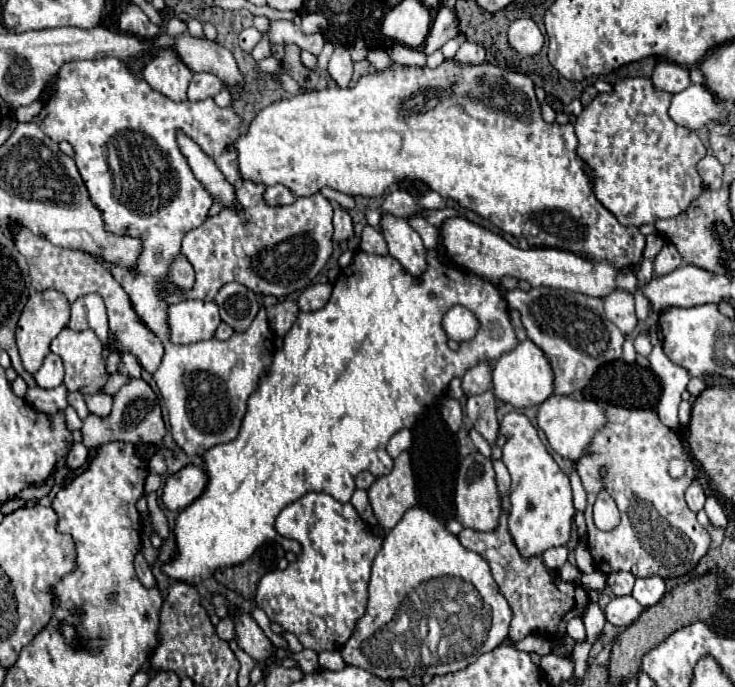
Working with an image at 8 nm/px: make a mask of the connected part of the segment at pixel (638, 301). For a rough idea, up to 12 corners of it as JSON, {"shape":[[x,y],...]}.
{"shape":[[635,291],[635,305],[639,323],[645,323],[649,317],[649,303],[641,295]]}

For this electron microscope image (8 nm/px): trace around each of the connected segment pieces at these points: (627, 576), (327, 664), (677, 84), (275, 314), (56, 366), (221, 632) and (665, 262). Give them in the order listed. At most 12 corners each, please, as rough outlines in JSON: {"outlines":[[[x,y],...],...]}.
{"outlines":[[[611,573],[607,585],[615,597],[631,595],[635,577]],[[323,651],[319,665],[323,669],[343,669],[347,663],[339,651]],[[671,61],[657,63],[655,89],[679,93],[691,85],[689,69]],[[285,299],[265,307],[275,337],[295,323],[299,307]],[[49,353],[35,373],[41,389],[63,383],[61,357]],[[229,617],[217,623],[217,635],[223,641],[233,639],[233,621]],[[671,243],[653,261],[657,275],[667,275],[683,263]]]}

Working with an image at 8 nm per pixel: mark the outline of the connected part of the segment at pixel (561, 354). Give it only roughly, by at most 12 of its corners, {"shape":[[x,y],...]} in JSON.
{"shape":[[513,289],[555,393],[583,391],[623,355],[601,299]]}

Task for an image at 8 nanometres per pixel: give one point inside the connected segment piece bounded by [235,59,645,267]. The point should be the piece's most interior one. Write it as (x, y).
(474, 133)

